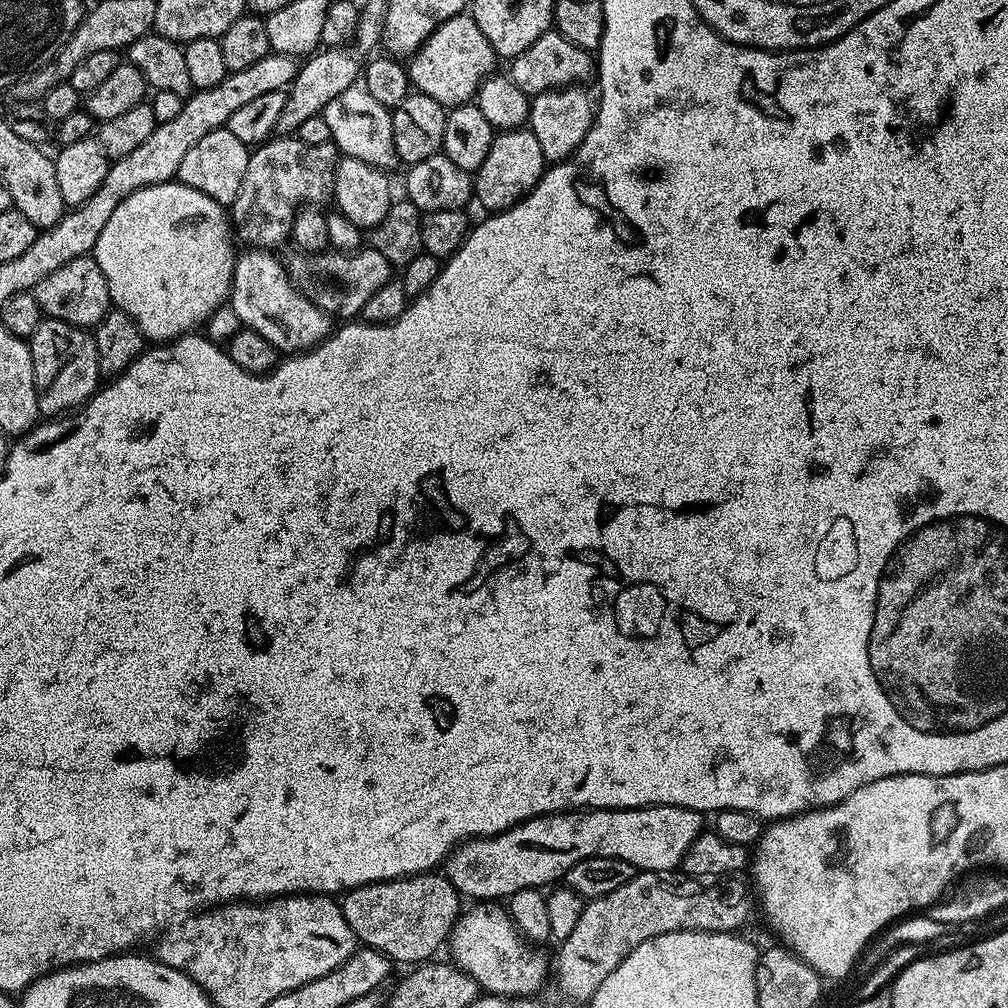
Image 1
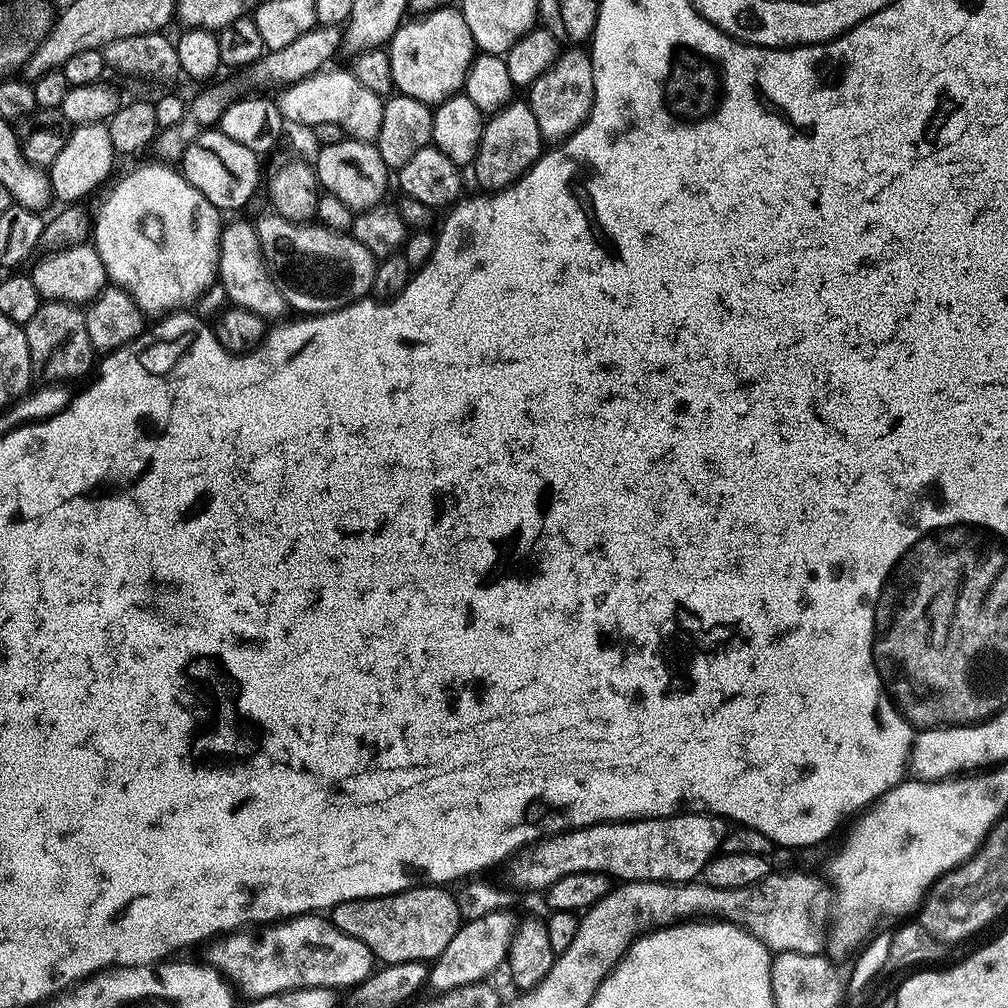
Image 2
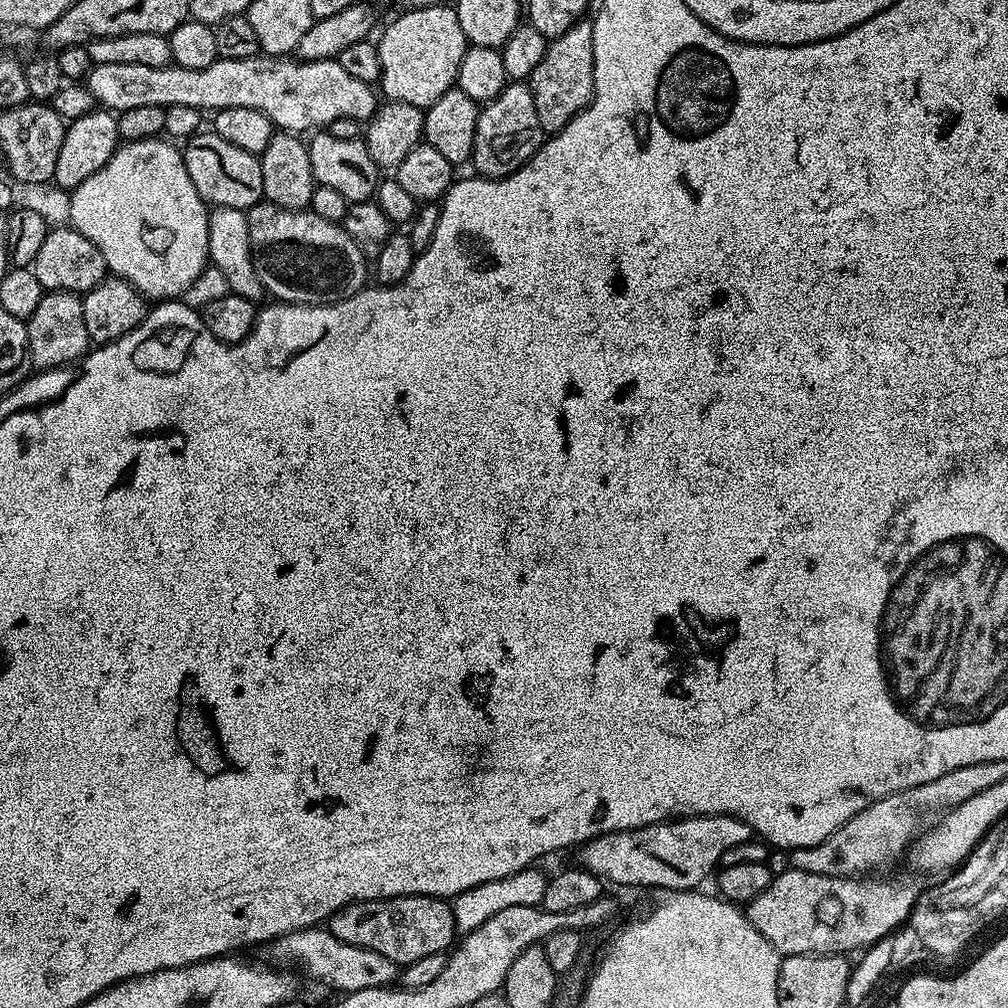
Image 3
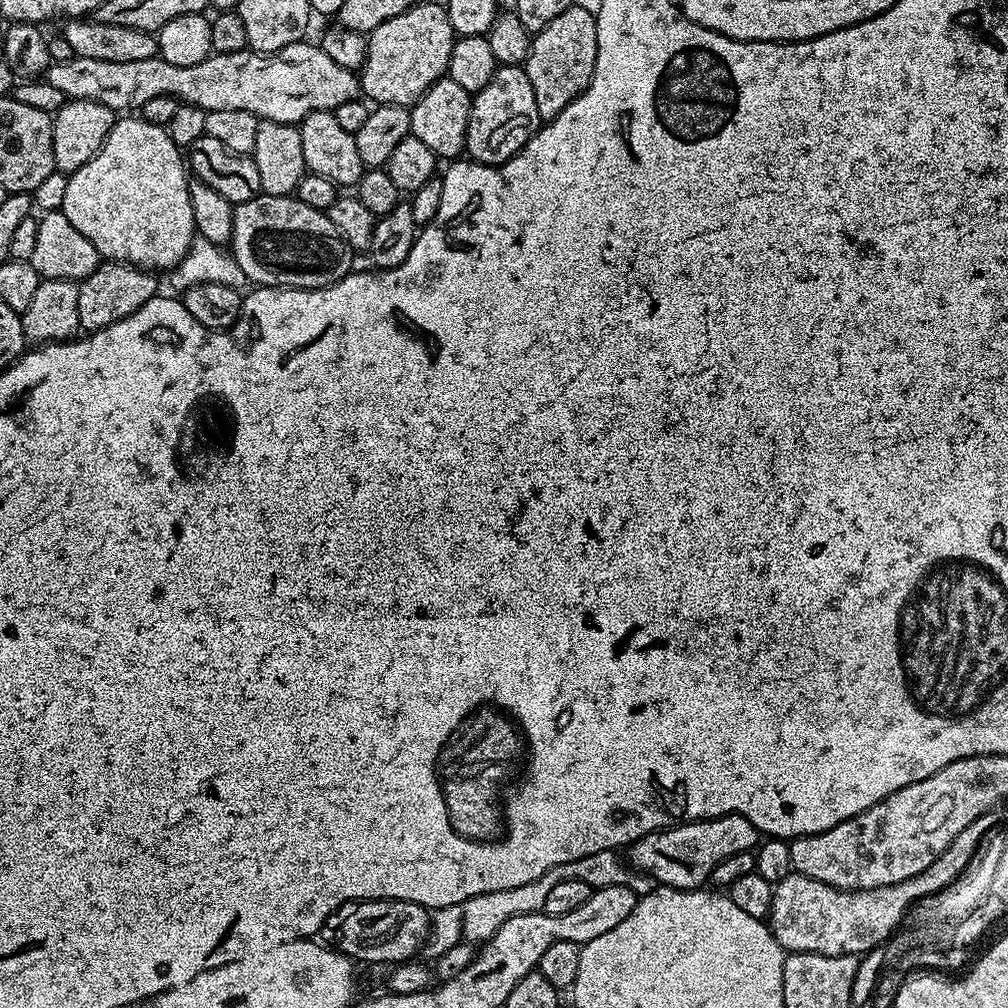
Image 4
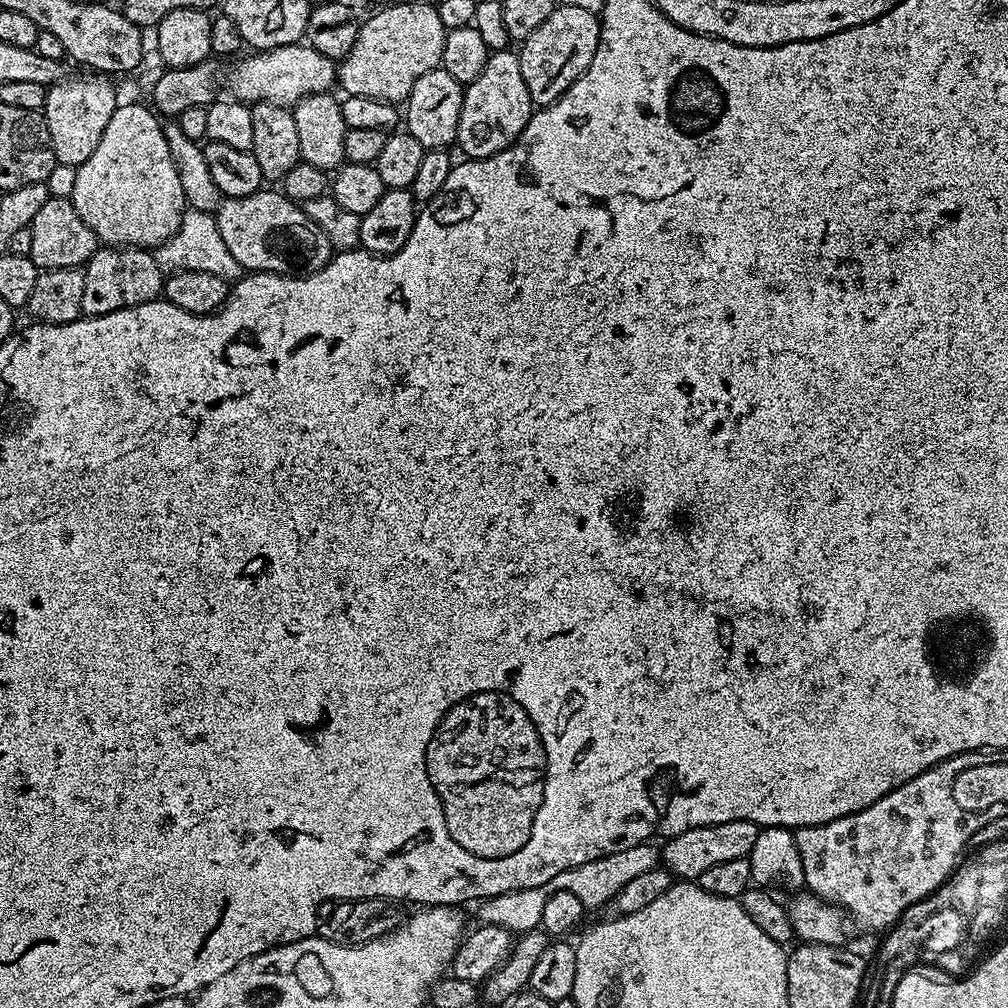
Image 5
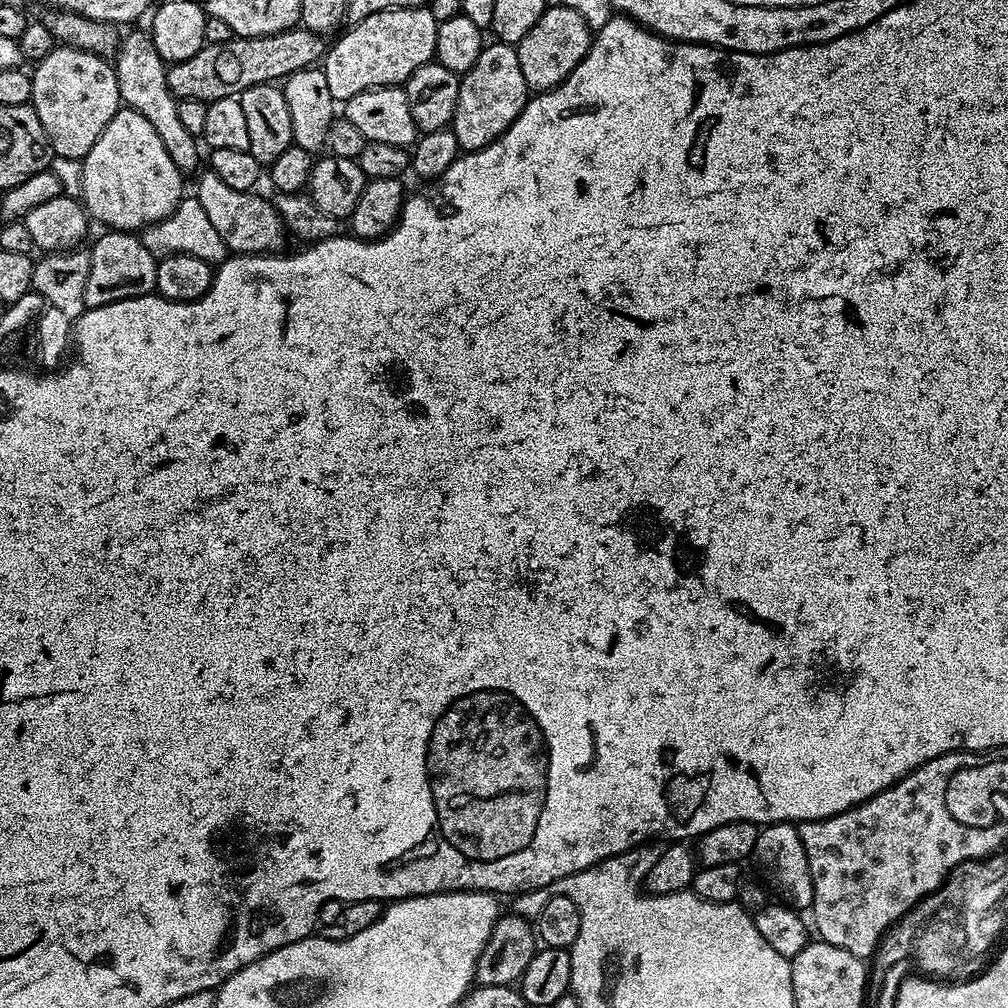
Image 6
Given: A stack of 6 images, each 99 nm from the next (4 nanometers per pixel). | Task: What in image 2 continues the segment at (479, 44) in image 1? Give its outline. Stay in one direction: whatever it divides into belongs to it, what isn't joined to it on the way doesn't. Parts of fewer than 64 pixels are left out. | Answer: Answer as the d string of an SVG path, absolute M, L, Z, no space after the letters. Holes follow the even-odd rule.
M459 7L436 8L433 12L412 19L416 20L409 19L401 23L386 48L396 83L395 91L423 104L435 106L463 89L478 49L474 38L468 35L466 18Z

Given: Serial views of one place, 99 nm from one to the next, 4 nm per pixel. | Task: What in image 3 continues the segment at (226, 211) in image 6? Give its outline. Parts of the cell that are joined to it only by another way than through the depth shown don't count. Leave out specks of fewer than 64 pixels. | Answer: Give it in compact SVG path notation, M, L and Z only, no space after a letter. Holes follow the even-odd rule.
M261 202L247 209L246 215L252 261L260 287L265 293L273 292L277 301L335 304L349 295L348 280L364 280L370 276L369 261L356 247L351 235L341 235L339 240L336 237L337 225L326 218L318 218L310 210L285 210L277 204ZM284 228L288 228L285 240ZM312 228L316 228L316 232Z

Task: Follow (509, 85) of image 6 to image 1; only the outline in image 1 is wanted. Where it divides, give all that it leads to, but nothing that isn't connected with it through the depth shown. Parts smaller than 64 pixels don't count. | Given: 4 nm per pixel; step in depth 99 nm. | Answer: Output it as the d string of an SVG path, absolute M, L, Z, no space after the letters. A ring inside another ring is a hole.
M519 126L493 135L482 166L474 173L474 200L488 210L511 208L521 196L532 191L546 171L546 161L532 129Z

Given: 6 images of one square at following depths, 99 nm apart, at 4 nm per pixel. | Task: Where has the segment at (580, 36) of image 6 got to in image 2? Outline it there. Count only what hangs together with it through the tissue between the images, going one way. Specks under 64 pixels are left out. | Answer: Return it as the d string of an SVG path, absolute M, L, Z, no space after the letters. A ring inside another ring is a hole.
M572 46L567 49L569 52L561 51L556 57L556 61L545 70L542 75L527 89L526 102L530 110L534 112L534 119L538 124L541 141L555 146L572 136L577 130L587 122L588 116L592 112L594 102L594 70L592 69L593 57L589 55L583 47Z

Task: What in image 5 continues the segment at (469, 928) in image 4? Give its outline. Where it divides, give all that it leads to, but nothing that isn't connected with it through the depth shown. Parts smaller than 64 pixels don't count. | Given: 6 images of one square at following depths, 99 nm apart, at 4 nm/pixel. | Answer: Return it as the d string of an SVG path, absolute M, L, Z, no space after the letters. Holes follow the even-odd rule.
M648 842L630 846L630 849L622 850L618 854L603 856L594 862L586 862L582 866L563 871L557 877L544 882L542 886L491 896L490 899L483 900L477 905L478 920L486 925L502 926L513 934L535 931L539 927L546 899L558 890L568 890L572 894L578 894L578 898L582 898L585 909L592 910L596 900L611 901L626 882L637 877L642 871L655 867L659 861L660 852L658 848L655 849L652 846L654 845Z

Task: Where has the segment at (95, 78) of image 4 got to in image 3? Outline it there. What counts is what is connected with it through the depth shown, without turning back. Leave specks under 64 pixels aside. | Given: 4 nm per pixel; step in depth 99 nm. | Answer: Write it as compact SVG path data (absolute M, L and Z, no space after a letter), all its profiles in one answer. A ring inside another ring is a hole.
M263 54L245 60L218 58L202 70L175 66L122 66L118 62L93 64L88 69L86 87L101 109L116 114L132 110L134 106L158 106L165 110L180 105L201 110L250 106L262 110L277 129L293 134L304 134L307 128L323 129L339 116L367 122L378 107L373 85L358 82L358 78L346 74L335 59L299 60Z

